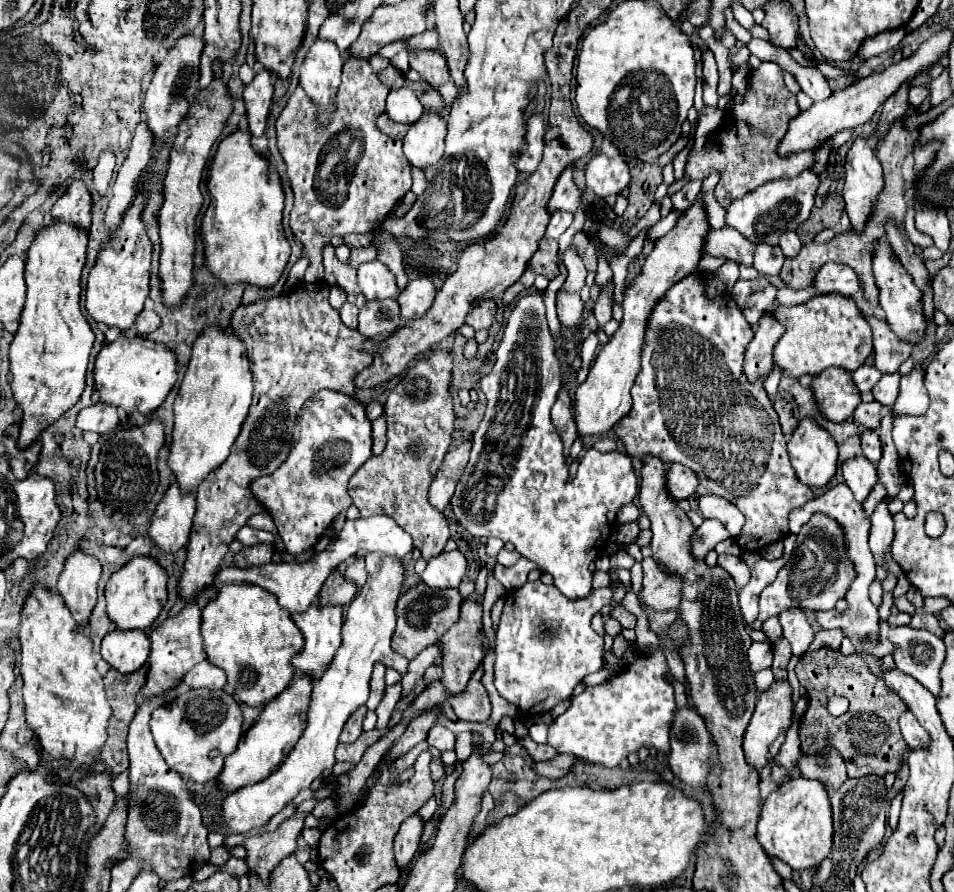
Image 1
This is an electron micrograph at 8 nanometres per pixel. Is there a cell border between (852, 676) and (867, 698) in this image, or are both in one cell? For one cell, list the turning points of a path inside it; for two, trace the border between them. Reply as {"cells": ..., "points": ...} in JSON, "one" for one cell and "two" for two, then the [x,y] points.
{"cells":"one","points":[[859,687]]}

